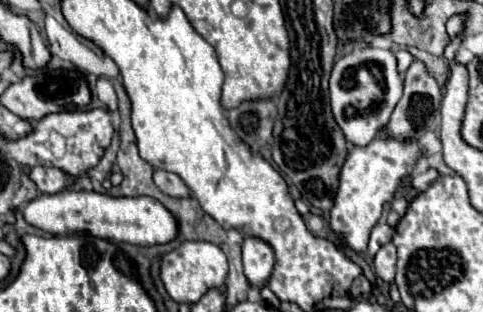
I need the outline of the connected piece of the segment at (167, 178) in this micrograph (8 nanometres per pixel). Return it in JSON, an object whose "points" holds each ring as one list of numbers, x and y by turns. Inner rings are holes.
{"points":[[155,170,153,174,153,180,157,184,157,188,161,192,165,192,167,196,173,196,173,198,189,198,191,192,189,188,185,186,185,182,173,174,173,172,165,172,165,170]]}

